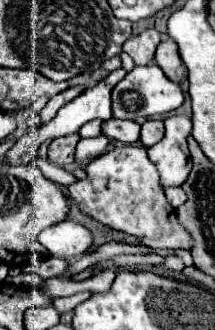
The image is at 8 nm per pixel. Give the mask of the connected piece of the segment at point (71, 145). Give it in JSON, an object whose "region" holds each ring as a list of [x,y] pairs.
{"region":[[[68,134],[62,138],[54,138],[48,146],[48,160],[58,164],[58,166],[68,166],[74,162],[74,152],[76,144],[80,140],[80,134]]]}

